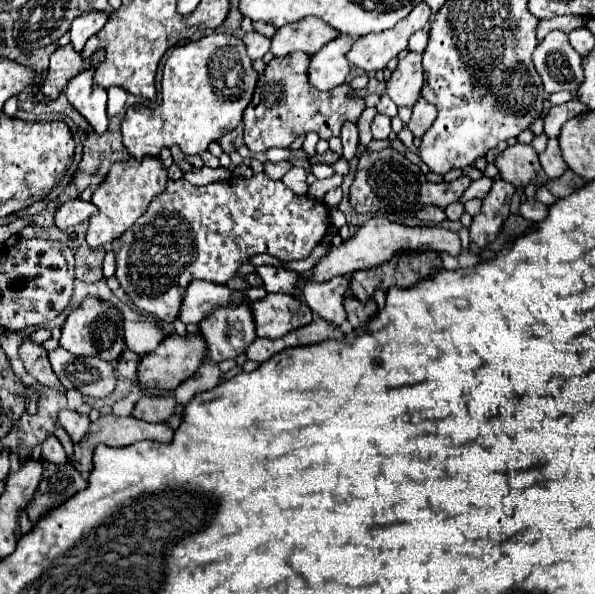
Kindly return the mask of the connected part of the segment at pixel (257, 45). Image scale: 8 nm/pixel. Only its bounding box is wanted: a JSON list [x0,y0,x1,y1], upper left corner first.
[243,31,271,59]

